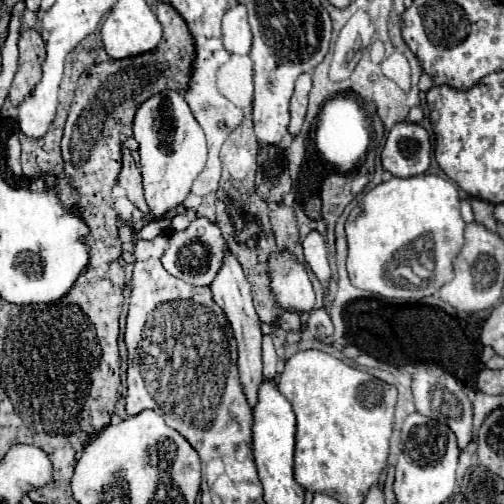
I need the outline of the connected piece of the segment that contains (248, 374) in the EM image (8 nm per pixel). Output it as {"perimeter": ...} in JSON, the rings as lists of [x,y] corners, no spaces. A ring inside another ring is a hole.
{"perimeter":[[[229,252],[229,256],[225,256],[225,264],[221,266],[221,272],[217,272],[213,284],[211,284],[211,292],[213,292],[213,300],[215,304],[225,312],[229,326],[233,330],[233,336],[237,340],[237,348],[239,348],[239,378],[243,384],[243,390],[247,394],[249,404],[253,406],[257,402],[257,388],[263,380],[261,374],[261,320],[253,308],[251,302],[251,286],[241,270],[241,264],[237,262],[237,258]]]}

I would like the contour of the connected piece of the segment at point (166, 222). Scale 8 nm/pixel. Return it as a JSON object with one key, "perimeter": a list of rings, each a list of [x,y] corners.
{"perimeter":[[[163,219],[159,222],[151,222],[139,230],[134,230],[133,233],[138,239],[151,240],[155,236],[169,230],[171,219]]]}

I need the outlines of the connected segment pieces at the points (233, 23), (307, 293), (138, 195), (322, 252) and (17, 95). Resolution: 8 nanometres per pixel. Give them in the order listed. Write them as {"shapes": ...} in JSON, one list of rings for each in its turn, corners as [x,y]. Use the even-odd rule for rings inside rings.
{"shapes":[[[[229,8],[223,20],[223,42],[233,54],[247,54],[251,50],[251,28],[247,22],[247,8]]],[[[277,250],[269,254],[267,260],[267,276],[269,276],[269,288],[273,300],[287,312],[311,312],[315,306],[315,288],[309,280],[309,270],[303,262],[297,260],[297,256],[289,250]]],[[[121,148],[121,154],[123,154],[123,166],[121,166],[121,172],[119,172],[119,178],[117,178],[117,184],[123,186],[127,193],[127,198],[145,214],[149,214],[149,208],[145,204],[145,198],[143,198],[143,186],[141,186],[141,174],[133,172],[131,174],[131,168],[137,170],[135,162],[133,160],[127,160],[127,158],[133,158],[131,152],[127,148]]],[[[311,230],[307,234],[307,238],[303,240],[303,250],[305,250],[305,260],[307,260],[309,268],[315,272],[315,276],[327,288],[331,270],[329,270],[329,262],[327,262],[327,250],[325,250],[323,236],[317,230]]],[[[23,30],[19,36],[19,68],[9,88],[9,100],[19,106],[41,80],[45,42],[37,30]]]]}

